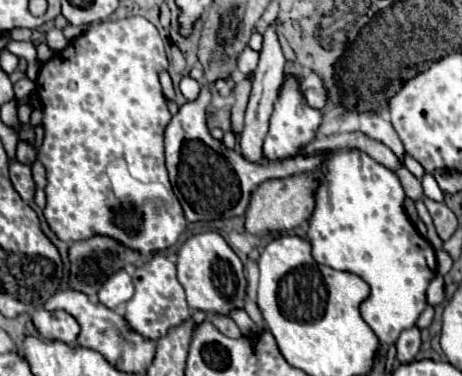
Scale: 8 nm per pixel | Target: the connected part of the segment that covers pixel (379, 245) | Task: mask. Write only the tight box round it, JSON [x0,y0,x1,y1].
[308,148,436,344]

